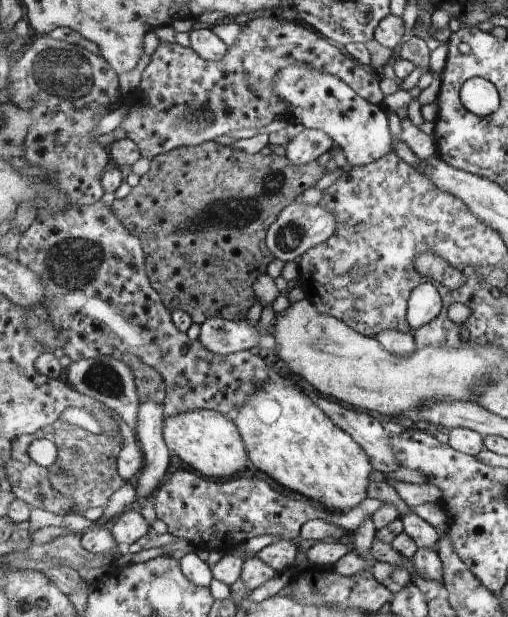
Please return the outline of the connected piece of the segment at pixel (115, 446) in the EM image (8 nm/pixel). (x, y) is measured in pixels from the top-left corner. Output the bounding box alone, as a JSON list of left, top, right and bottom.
[40,421,127,515]

